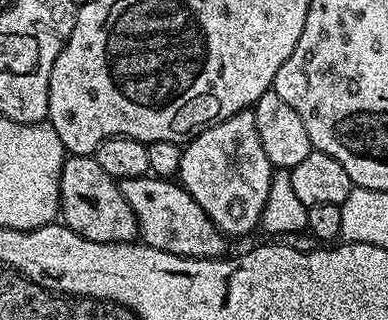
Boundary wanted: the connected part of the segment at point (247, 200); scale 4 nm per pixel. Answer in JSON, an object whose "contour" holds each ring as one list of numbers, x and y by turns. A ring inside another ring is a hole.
{"contour":[[254,109,242,110,229,116,229,120,213,124,213,128,205,128,205,132,192,138,182,151,177,181,205,208,209,220,217,224,219,231,234,236,256,229,269,197,273,167,269,156,265,156,265,148,261,148,261,136,257,136]]}

